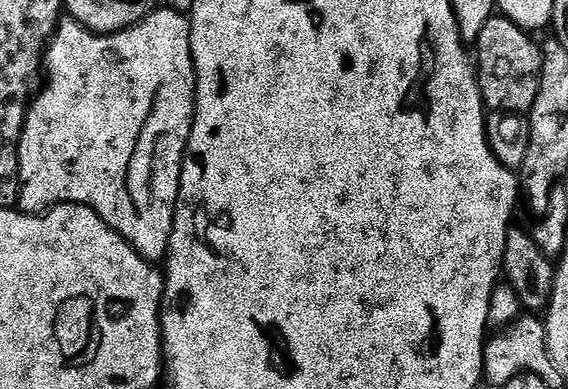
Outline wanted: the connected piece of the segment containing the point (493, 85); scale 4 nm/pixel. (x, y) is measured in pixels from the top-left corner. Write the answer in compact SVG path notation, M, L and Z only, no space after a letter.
M492 17L485 25L485 29L481 29L481 37L477 44L479 50L479 63L477 59L477 78L479 80L479 91L483 95L483 101L488 112L503 112L507 115L526 116L533 109L533 101L537 101L537 89L541 81L541 69L543 68L543 49L537 42L534 43L532 36L528 32L523 31L516 23L504 19L502 17Z

